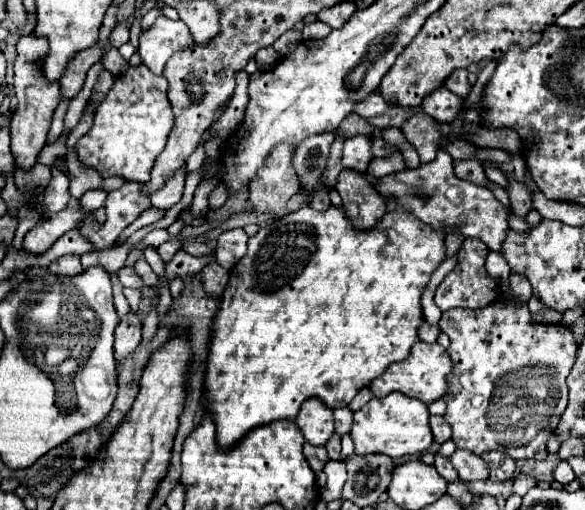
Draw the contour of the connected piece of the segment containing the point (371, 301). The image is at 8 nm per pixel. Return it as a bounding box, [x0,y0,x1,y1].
[205,207,445,449]

